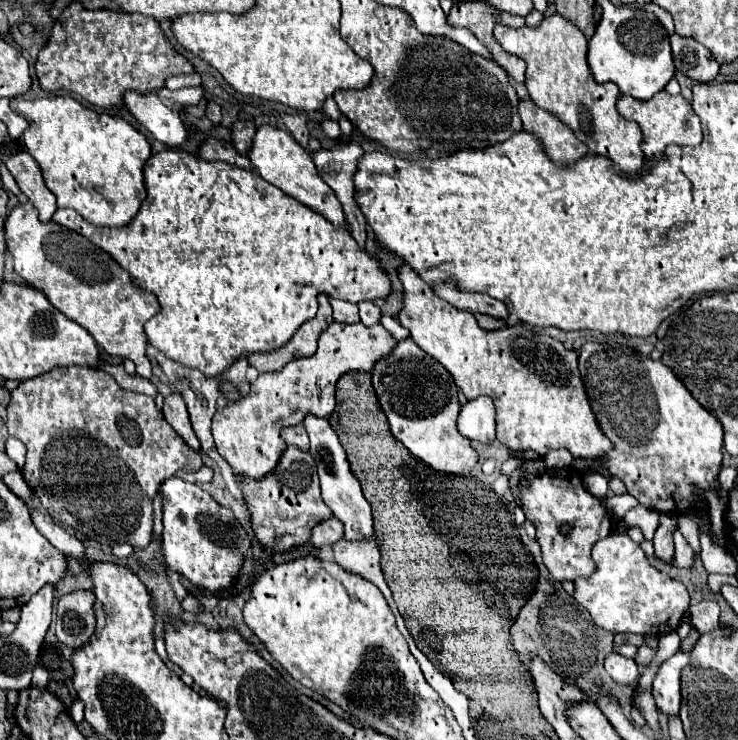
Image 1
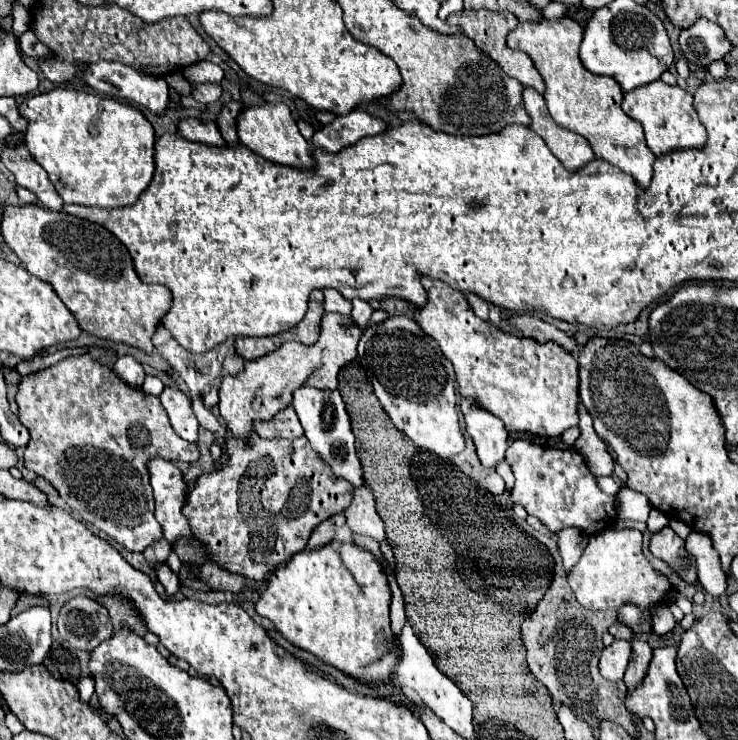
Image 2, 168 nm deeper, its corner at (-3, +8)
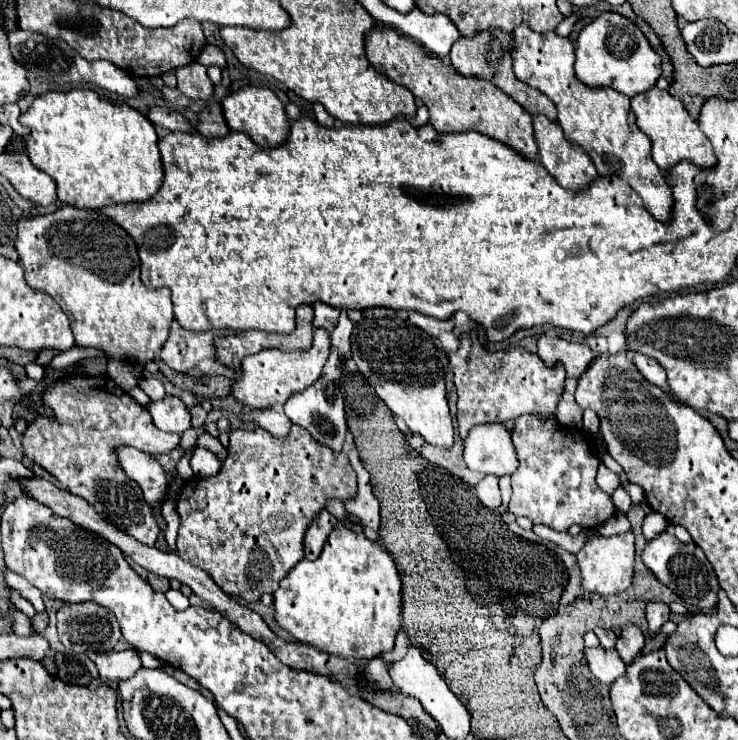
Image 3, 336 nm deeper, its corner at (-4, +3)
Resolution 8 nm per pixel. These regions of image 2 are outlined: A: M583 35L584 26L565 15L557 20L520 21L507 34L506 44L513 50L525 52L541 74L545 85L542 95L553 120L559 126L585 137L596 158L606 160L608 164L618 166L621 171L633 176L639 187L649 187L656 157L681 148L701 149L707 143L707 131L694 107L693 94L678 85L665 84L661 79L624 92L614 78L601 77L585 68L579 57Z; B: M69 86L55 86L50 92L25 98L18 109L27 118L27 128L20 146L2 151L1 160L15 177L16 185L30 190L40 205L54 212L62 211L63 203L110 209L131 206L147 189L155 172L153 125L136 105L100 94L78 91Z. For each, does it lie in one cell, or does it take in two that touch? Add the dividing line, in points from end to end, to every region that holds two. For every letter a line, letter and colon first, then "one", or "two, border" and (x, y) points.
A: two, border (624, 92), (621, 100), (622, 111), (640, 123), (645, 143), (656, 156)
B: two, border (22, 142), (30, 155), (44, 170), (48, 180), (63, 202)

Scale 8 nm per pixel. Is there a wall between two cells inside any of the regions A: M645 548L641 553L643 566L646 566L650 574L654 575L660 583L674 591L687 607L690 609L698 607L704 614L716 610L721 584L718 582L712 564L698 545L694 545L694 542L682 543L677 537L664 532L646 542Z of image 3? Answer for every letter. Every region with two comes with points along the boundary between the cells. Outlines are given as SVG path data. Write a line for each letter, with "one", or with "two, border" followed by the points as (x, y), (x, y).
A: one

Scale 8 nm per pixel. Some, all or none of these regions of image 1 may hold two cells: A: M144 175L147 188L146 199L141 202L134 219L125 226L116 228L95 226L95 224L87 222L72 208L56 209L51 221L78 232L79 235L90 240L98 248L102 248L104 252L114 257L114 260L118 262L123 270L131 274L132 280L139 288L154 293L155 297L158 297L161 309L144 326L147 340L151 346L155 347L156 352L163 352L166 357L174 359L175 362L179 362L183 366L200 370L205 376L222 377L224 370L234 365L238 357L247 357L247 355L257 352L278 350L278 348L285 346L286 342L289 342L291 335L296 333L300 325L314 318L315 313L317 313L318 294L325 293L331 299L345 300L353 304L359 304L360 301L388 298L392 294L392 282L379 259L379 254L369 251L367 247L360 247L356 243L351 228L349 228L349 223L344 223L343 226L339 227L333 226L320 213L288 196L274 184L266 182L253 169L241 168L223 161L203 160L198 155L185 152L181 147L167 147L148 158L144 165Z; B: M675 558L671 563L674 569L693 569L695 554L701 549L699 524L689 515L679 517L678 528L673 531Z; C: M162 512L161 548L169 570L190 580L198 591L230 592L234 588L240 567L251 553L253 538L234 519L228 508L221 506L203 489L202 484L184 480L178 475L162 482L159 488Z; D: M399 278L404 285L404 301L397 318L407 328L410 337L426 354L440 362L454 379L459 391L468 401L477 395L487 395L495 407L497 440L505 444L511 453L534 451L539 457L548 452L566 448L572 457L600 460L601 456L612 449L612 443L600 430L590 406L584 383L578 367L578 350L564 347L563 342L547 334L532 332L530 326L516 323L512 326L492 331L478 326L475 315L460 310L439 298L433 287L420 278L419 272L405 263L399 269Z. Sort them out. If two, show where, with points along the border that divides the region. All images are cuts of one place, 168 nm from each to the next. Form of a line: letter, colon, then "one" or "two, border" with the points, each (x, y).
A: one
B: two, border (678, 527), (683, 538), (696, 551)
C: one
D: one

